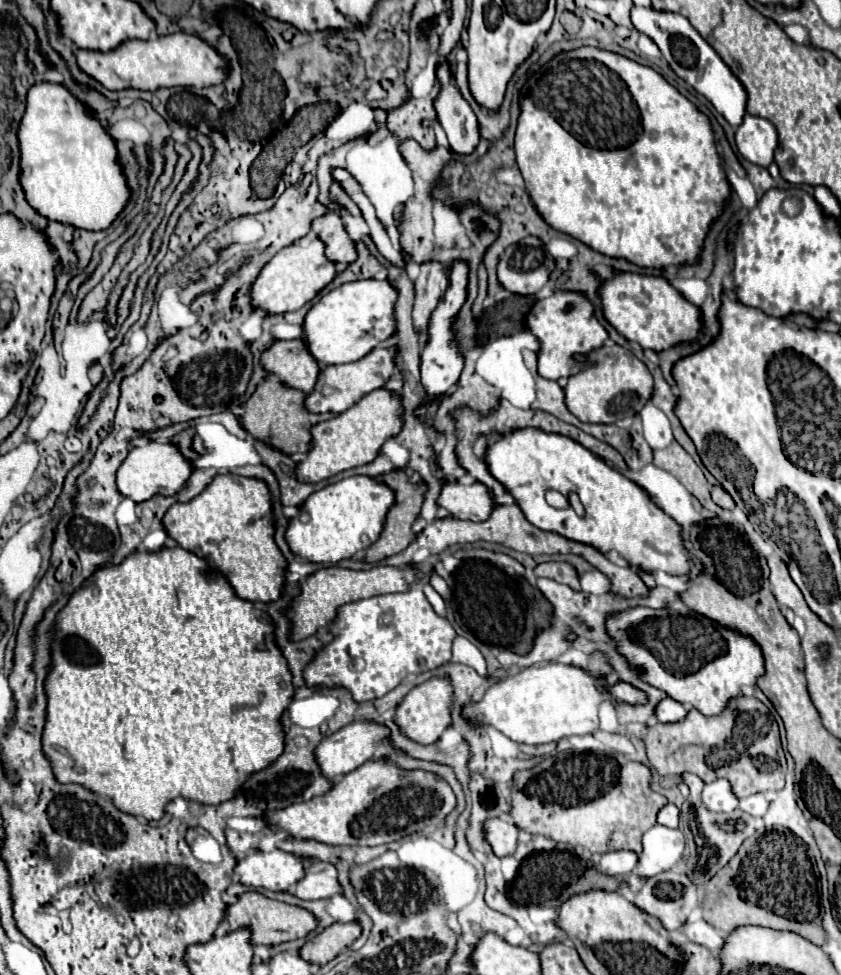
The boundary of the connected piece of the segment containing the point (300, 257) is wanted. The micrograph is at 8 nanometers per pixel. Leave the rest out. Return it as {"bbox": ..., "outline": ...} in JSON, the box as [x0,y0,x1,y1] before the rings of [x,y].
{"bbox":[252,234,338,314],"outline":[[[306,234],[304,238],[296,240],[294,244],[282,248],[260,272],[252,286],[252,304],[254,308],[268,310],[270,314],[290,312],[302,308],[310,302],[316,294],[320,294],[334,278],[338,270],[332,260],[324,256],[324,242],[314,234]]]}

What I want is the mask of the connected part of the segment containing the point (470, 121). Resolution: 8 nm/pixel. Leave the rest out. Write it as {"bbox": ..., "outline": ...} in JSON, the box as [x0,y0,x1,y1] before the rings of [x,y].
{"bbox":[434,62,480,154],"outline":[[[440,62],[436,74],[442,82],[442,92],[434,100],[434,108],[442,128],[446,130],[450,148],[454,154],[472,154],[480,142],[476,116],[468,102],[460,96],[456,84],[450,80],[446,62]]]}

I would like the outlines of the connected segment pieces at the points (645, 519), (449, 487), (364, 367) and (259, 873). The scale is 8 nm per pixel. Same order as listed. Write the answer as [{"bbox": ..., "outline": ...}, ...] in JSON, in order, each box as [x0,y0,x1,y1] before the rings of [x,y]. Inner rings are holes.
[{"bbox":[486,428,692,576],"outline":[[[524,428],[502,436],[500,442],[492,442],[486,450],[486,462],[492,476],[510,490],[528,522],[536,528],[556,532],[580,544],[592,544],[602,554],[614,550],[630,566],[642,572],[662,570],[672,576],[690,574],[692,560],[684,548],[682,526],[658,508],[636,482],[610,468],[582,444],[560,434]],[[548,490],[558,490],[564,496],[572,492],[578,494],[584,506],[584,518],[572,508],[556,510],[548,506]]]},{"bbox":[438,482,494,522],"outline":[[[480,482],[474,484],[446,484],[438,498],[438,504],[450,510],[450,518],[484,522],[492,514],[494,498]]]},{"bbox":[306,348,396,414],"outline":[[[374,348],[368,356],[352,362],[352,364],[338,364],[338,366],[324,366],[316,384],[316,390],[312,390],[306,398],[306,408],[310,412],[332,412],[340,414],[356,400],[360,400],[364,394],[370,394],[376,388],[384,388],[384,384],[390,380],[390,376],[396,370],[396,350],[394,348]]]},{"bbox":[234,850,304,890],"outline":[[[284,850],[256,852],[242,858],[234,872],[246,886],[288,890],[292,884],[296,884],[296,880],[300,880],[300,876],[304,876],[304,862],[300,856]]]}]

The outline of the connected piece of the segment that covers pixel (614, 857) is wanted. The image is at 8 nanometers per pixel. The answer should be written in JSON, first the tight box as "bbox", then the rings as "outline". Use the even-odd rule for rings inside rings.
{"bbox":[598,850,638,876],"outline":[[[628,850],[606,852],[602,856],[602,862],[598,868],[600,868],[600,872],[604,872],[608,876],[628,876],[634,872],[636,860],[638,860],[636,852],[628,852]]]}

